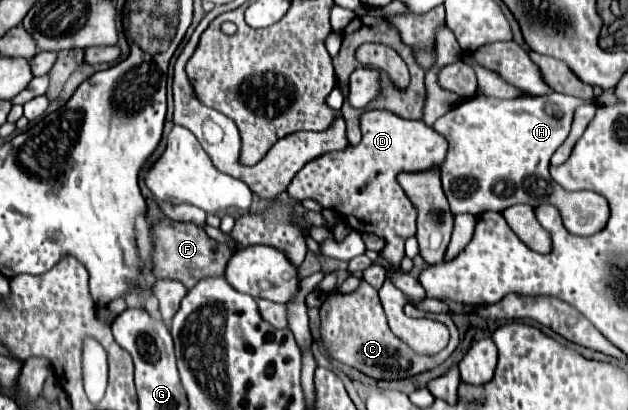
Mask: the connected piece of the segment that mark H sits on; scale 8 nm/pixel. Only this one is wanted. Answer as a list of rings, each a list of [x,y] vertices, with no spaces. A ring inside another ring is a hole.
[[[558,92],[548,96],[526,94],[514,100],[476,96],[456,104],[436,120],[436,132],[450,140],[448,156],[440,168],[442,188],[450,202],[452,214],[460,214],[454,218],[454,232],[444,262],[454,260],[470,242],[476,226],[474,216],[488,210],[502,212],[504,208],[522,202],[532,208],[548,202],[556,204],[560,208],[564,226],[580,236],[590,236],[604,228],[610,216],[606,198],[594,192],[566,192],[550,178],[548,172],[550,156],[570,132],[574,110],[584,104],[596,102]]]

